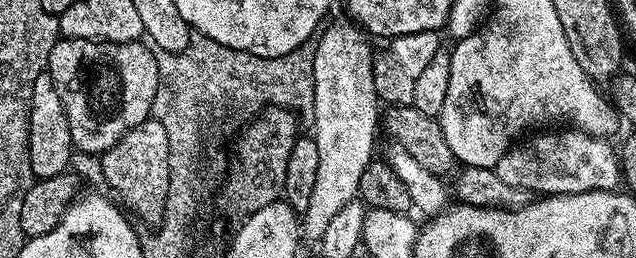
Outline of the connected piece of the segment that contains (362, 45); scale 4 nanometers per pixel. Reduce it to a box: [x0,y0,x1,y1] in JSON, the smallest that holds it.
[301,22,381,241]

